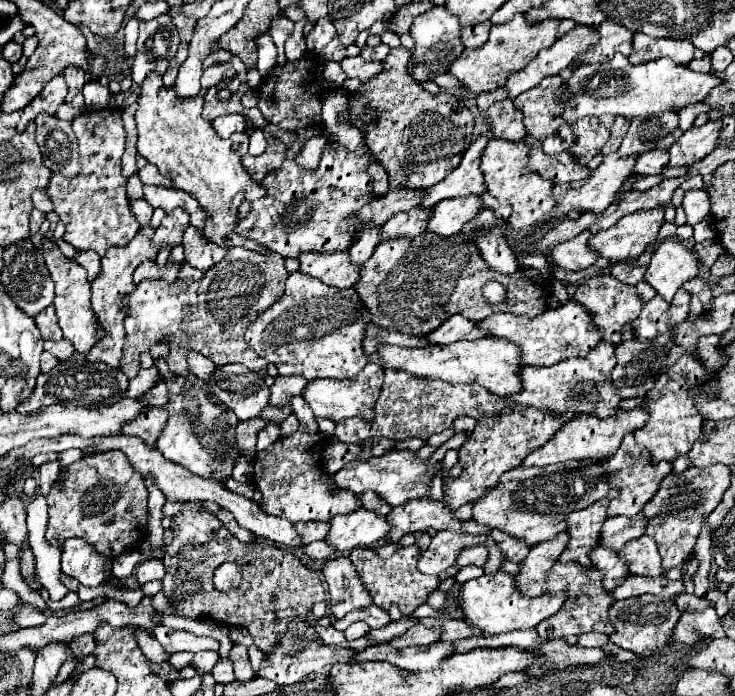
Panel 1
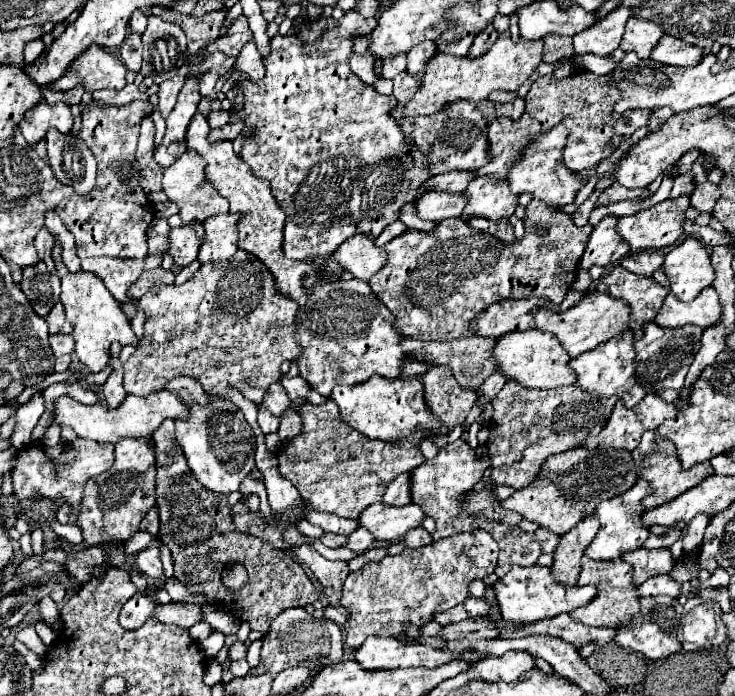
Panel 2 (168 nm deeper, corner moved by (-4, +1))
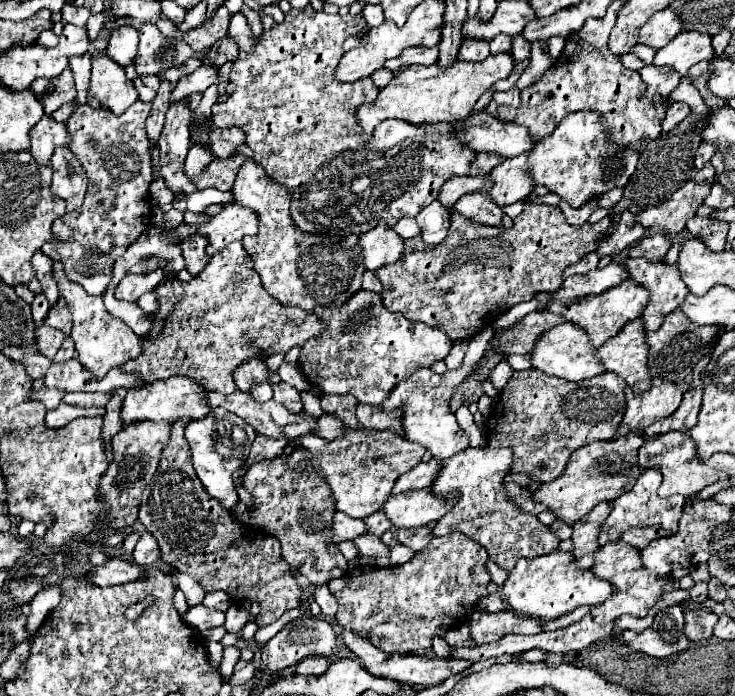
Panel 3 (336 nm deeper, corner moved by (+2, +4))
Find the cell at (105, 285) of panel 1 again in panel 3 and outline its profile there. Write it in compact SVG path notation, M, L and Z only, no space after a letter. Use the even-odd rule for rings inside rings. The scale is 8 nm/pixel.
M118 388L112 394L112 400L106 406L106 416L104 416L104 426L102 426L102 446L106 452L110 452L110 440L114 434L118 434L124 426L122 418L120 418L120 408L122 408L122 400L126 396L128 390Z

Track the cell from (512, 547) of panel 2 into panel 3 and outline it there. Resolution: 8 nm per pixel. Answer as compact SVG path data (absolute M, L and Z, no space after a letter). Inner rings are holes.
M468 448L450 460L444 460L444 468L434 482L434 492L438 496L448 496L450 492L460 492L458 504L436 522L434 536L444 536L454 530L466 534L474 542L486 548L488 558L504 570L512 570L520 558L544 556L558 548L560 538L544 526L534 514L522 512L510 496L504 492L504 478L512 470L512 450L510 448Z

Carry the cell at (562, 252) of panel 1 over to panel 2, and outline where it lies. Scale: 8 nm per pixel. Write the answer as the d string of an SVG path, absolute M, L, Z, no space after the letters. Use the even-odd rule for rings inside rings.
M608 215L594 227L578 263L580 271L588 271L592 265L612 265L628 255L628 245L616 235L616 219L616 215Z

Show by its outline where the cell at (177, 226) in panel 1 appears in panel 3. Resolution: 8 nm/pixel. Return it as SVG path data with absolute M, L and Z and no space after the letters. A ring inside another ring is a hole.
M200 234L188 236L186 240L180 242L184 260L186 260L186 270L192 276L198 276L206 268L206 264L210 262L210 256L206 254L206 246L208 246L208 240Z

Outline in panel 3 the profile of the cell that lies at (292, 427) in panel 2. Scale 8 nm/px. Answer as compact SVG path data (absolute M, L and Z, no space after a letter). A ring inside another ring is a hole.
M324 414L320 420L318 420L318 436L326 438L326 440L336 440L336 438L342 438L344 436L344 424L340 418L336 416L330 416L330 414Z

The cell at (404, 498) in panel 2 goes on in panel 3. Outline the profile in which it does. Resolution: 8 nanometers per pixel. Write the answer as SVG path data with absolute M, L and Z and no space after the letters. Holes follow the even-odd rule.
M428 460L428 462L420 462L418 466L414 466L410 472L402 474L396 484L394 484L394 494L402 494L408 490L418 490L418 488L426 488L430 484L434 484L436 476L442 470L442 460Z

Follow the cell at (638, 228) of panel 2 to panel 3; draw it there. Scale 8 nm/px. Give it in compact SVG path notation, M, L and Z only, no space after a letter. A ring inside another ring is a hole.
M690 180L682 188L678 188L670 198L666 198L660 206L640 212L636 220L650 232L662 230L670 236L676 236L686 228L686 220L692 218L696 210L704 204L706 196L710 194L710 188L710 182L698 184Z

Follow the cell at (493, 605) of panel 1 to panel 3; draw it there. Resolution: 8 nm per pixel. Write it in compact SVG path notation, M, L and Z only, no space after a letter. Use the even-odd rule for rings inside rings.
M554 550L546 556L538 558L522 558L518 560L516 568L510 572L508 580L504 582L504 596L506 602L514 612L520 616L534 616L540 620L554 620L578 606L596 606L606 602L610 596L616 594L616 588L594 576L590 570L580 570L576 566L576 558L572 552Z

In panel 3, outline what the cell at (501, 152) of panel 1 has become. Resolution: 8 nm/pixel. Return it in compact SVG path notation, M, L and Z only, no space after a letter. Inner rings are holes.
M580 110L566 116L548 138L540 140L530 152L528 170L536 184L548 186L560 198L566 198L572 208L582 208L590 198L598 198L612 188L624 188L636 170L638 150L634 146L616 146L608 140L600 112Z

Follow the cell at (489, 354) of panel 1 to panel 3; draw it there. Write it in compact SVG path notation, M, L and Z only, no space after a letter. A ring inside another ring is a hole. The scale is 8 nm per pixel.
M558 324L538 340L538 346L530 356L532 356L534 368L570 382L580 382L606 372L604 364L596 356L596 350L598 348L592 346L586 330L582 330L578 324Z

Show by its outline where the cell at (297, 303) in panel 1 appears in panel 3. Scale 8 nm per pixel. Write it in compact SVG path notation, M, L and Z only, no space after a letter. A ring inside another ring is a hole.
M368 290L356 292L342 308L316 308L314 312L328 324L328 330L318 338L310 338L302 346L298 364L304 376L312 386L318 386L326 394L352 394L362 404L382 404L398 382L414 374L418 368L430 368L436 360L444 360L454 346L442 330L422 322L410 322L400 312L386 310L380 296Z

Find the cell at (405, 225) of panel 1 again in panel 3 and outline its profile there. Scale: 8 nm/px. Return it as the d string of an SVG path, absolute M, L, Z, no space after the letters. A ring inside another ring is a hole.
M452 176L442 186L440 204L446 208L452 208L458 198L470 192L488 192L494 186L490 176Z

